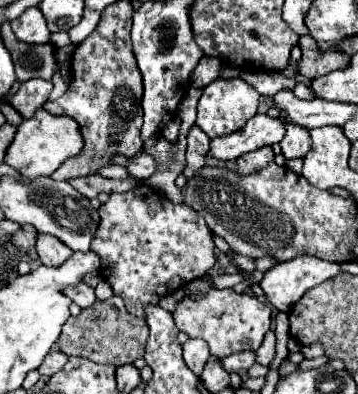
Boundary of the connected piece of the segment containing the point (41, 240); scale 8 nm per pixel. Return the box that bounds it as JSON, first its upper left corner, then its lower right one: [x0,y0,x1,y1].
[37,234,73,266]

